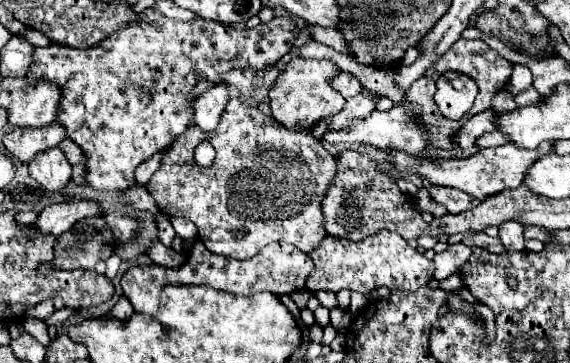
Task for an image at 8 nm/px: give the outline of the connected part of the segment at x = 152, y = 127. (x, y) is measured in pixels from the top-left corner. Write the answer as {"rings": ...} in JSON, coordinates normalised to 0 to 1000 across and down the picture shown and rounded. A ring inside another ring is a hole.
{"rings":[[[482,44],[451,77],[412,83],[377,55],[311,61],[282,50],[279,61],[237,61],[219,83],[195,94],[181,121],[135,138],[104,121],[61,132],[61,171],[47,204],[51,226],[68,215],[96,220],[107,237],[107,281],[100,331],[118,353],[121,380],[142,402],[153,430],[153,501],[174,523],[223,523],[237,507],[237,463],[272,419],[293,413],[304,386],[339,336],[339,281],[349,253],[391,231],[391,198],[419,187],[423,198],[458,198],[493,165],[518,121],[525,77],[511,44]]]}

